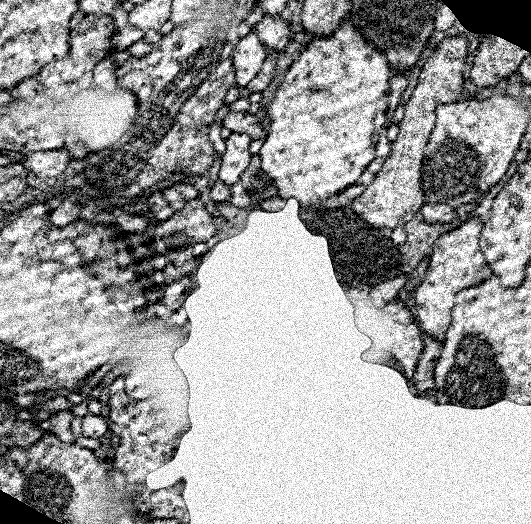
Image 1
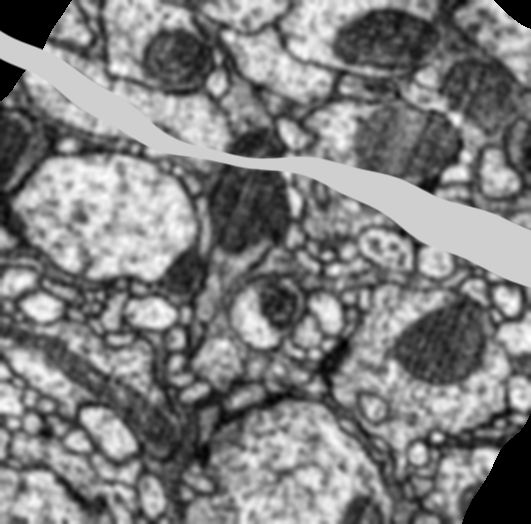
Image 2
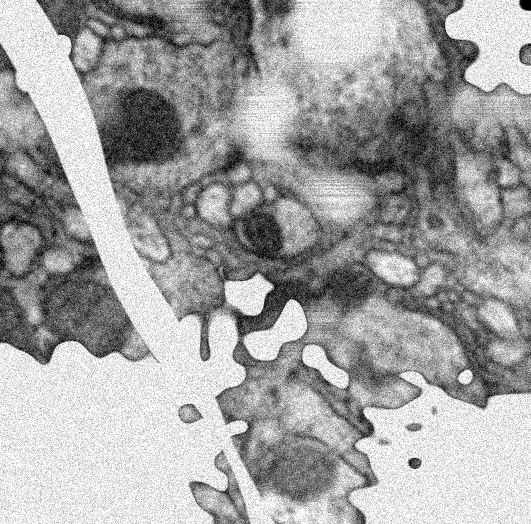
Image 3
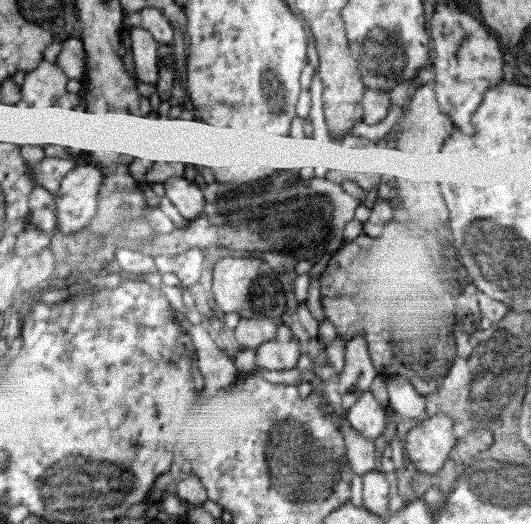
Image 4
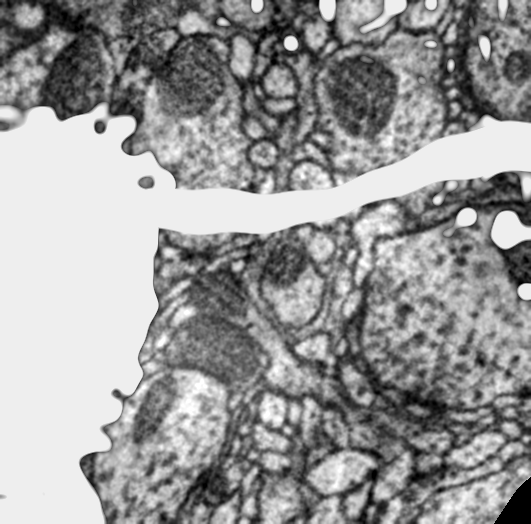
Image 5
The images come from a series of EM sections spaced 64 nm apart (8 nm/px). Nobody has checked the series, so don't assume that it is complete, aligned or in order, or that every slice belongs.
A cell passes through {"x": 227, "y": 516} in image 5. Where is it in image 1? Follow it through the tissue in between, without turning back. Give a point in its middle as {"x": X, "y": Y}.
{"x": 249, "y": 55}

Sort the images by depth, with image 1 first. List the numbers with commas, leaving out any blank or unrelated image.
1, 2, 3, 4, 5

